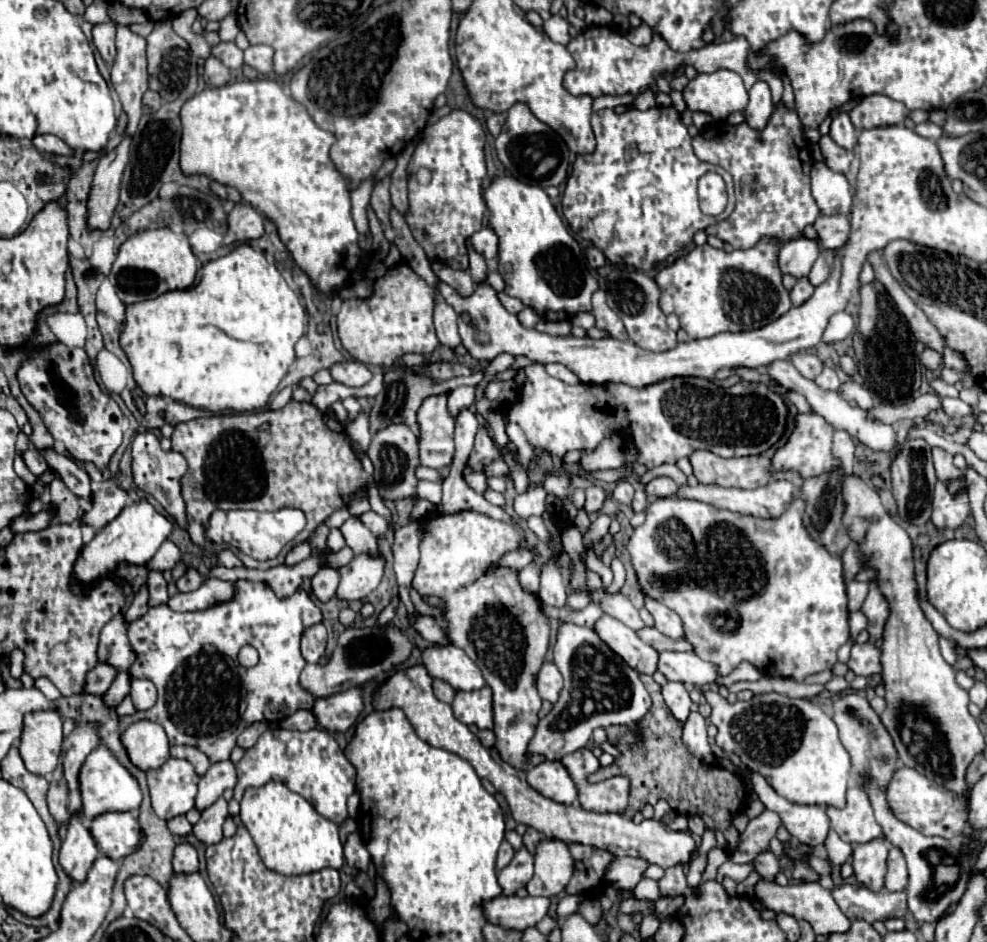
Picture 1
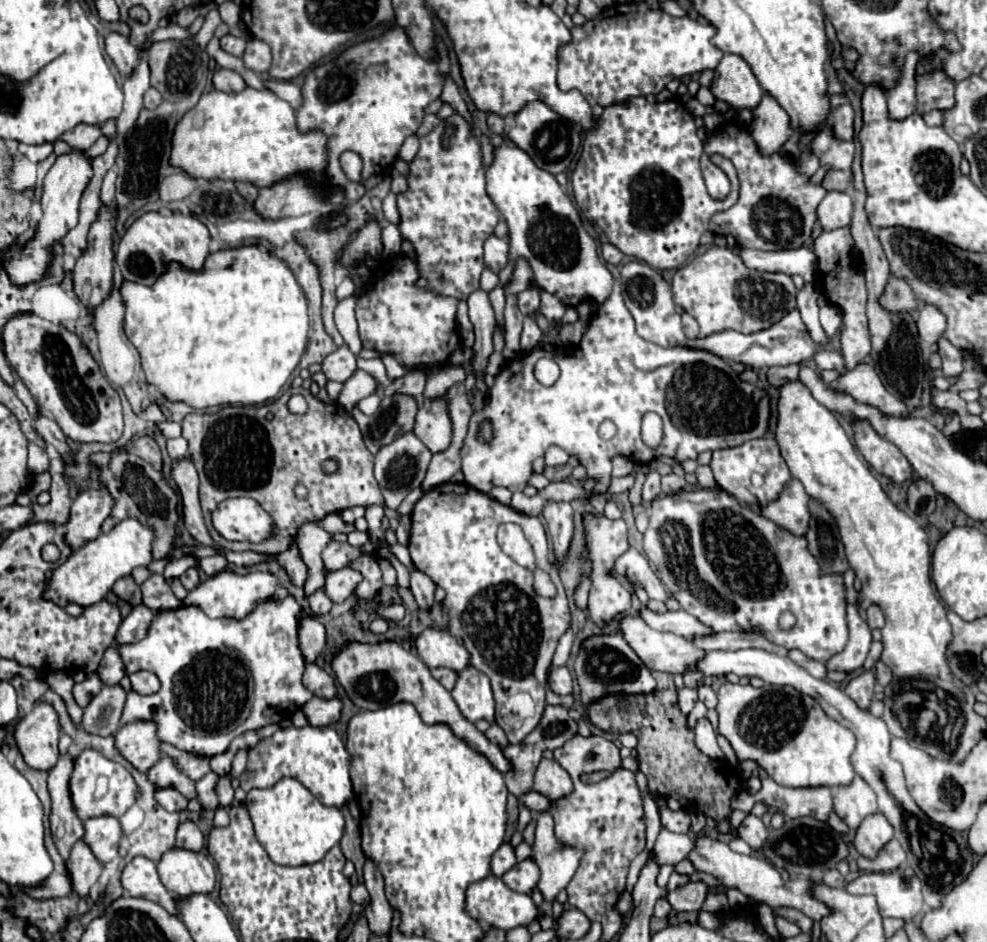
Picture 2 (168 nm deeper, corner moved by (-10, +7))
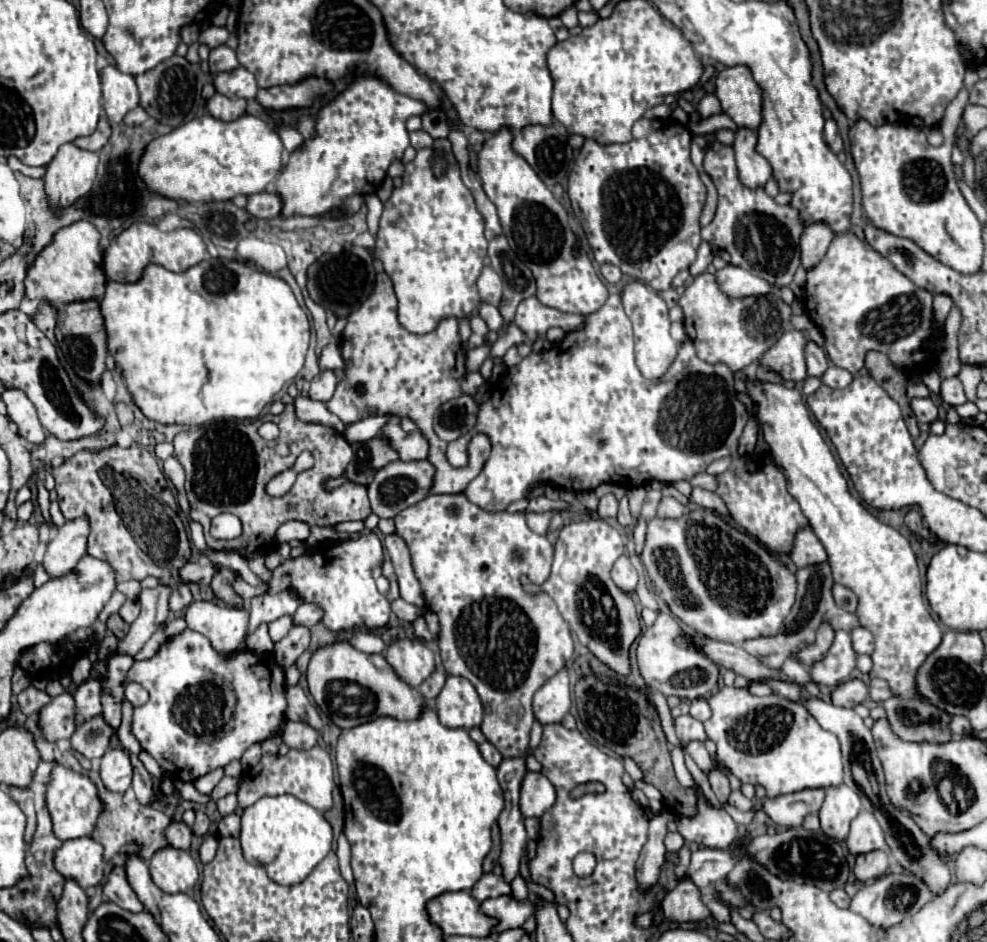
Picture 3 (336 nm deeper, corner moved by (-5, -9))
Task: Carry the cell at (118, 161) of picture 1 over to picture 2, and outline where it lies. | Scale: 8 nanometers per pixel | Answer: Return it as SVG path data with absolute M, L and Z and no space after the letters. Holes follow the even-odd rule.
M101 208L97 222L89 230L89 246L81 258L77 258L73 268L73 290L77 298L85 304L89 314L95 314L97 306L109 296L113 288L113 234L115 234L115 208Z

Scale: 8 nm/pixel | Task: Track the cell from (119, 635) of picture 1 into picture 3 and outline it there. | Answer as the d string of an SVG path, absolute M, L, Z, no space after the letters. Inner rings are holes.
M90 678L72 696L76 702L76 722L78 724L102 712L102 682L100 680Z

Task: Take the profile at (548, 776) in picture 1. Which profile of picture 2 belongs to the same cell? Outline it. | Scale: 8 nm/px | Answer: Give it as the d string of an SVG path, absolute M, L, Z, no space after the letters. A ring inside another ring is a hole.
M543 758L537 766L537 772L535 772L533 790L547 796L549 800L557 800L557 798L571 794L573 784L571 784L567 770L563 770L555 760Z

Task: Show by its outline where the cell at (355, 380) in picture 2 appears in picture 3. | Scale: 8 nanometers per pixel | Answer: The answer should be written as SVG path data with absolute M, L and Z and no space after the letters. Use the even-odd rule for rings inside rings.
M386 272L376 276L374 292L358 310L348 316L342 332L342 356L346 360L346 378L338 384L326 408L336 414L346 426L370 414L396 414L412 418L430 442L428 460L434 464L434 494L458 494L472 478L480 474L480 466L452 468L446 460L448 442L432 428L434 412L448 400L462 396L460 378L466 374L464 354L458 338L458 320L440 320L438 328L428 334L412 334L398 322L398 300Z

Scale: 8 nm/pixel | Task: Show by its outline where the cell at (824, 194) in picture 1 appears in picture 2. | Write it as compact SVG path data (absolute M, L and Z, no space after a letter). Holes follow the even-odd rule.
M829 192L817 208L817 220L823 230L835 230L835 228L849 226L851 208L853 208L853 202L849 194Z

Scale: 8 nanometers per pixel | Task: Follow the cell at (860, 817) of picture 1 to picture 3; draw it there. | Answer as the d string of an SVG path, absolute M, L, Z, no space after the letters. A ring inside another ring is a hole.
M840 784L838 788L826 788L826 798L820 808L822 830L826 832L826 836L838 842L846 840L850 824L860 810L862 810L860 796L846 784Z

